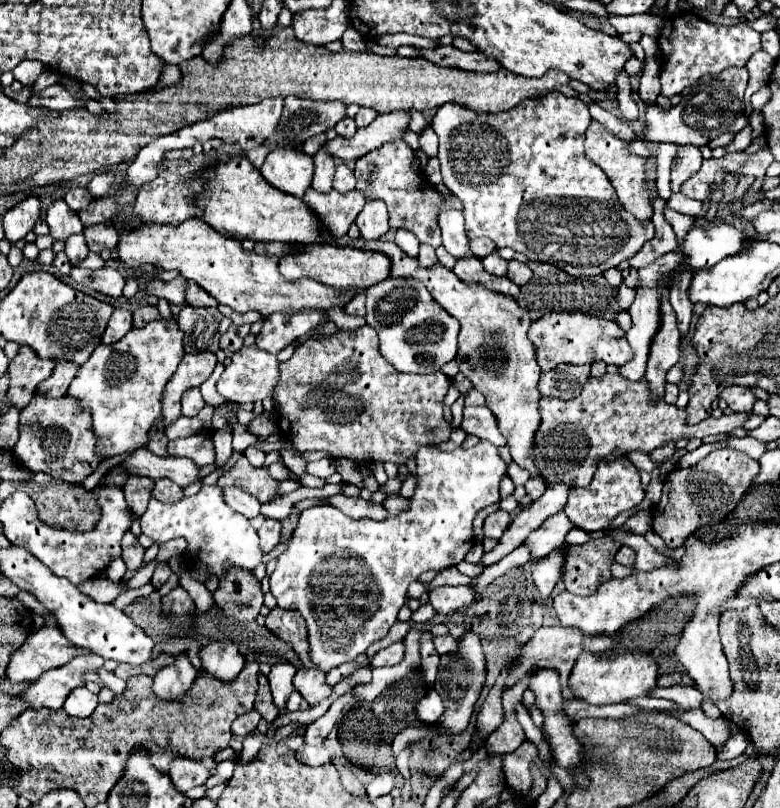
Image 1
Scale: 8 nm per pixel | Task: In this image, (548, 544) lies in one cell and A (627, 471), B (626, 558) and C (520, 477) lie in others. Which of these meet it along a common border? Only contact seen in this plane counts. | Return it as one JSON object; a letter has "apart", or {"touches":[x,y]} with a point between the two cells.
{"A":{"touches":[568,518]},"B":"apart","C":"apart"}

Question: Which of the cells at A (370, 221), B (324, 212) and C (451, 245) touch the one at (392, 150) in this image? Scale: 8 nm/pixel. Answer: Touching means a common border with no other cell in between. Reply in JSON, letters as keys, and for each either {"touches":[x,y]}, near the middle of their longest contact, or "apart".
{"A":{"touches":[380,199]},"B":{"touches":[361,192]},"C":{"touches":[439,225]}}

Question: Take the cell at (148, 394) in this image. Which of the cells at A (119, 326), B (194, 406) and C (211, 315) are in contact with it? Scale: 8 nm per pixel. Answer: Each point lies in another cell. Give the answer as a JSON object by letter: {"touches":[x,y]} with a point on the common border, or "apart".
{"A":{"touches":[118,340]},"B":"apart","C":{"touches":[182,333]}}

